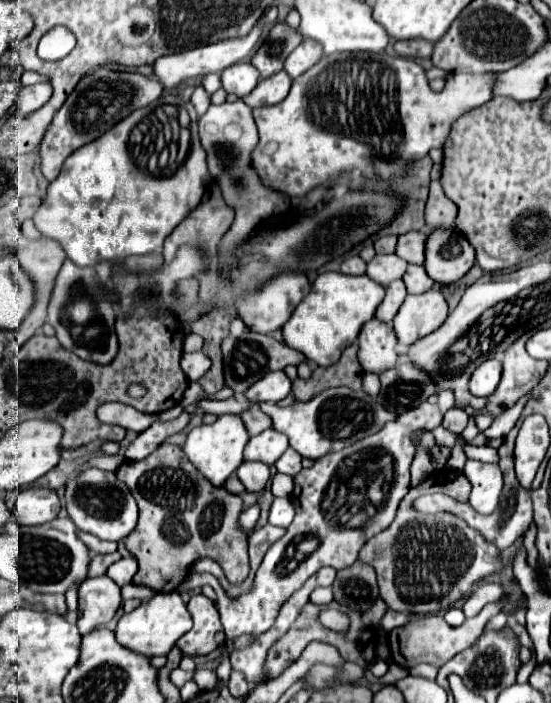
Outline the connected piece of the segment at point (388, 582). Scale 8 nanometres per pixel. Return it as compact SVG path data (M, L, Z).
M433 473L421 485L409 489L397 509L395 521L377 537L371 537L359 553L359 561L375 569L381 599L393 611L425 615L439 613L461 601L479 579L495 575L503 569L501 551L497 551L497 545L485 541L485 537L471 529L463 519L449 513L415 513L411 509L411 503L415 497L425 493L445 493L459 501L467 501L471 483L463 473L451 473L445 477L445 483L435 483Z

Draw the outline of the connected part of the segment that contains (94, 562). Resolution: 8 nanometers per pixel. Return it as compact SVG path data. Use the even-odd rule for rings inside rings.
M111 553L111 555L95 555L89 563L89 577L99 577L103 575L111 563L119 561L121 555L119 553Z

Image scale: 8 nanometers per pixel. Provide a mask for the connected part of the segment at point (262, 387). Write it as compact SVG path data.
M285 371L277 373L267 373L261 377L257 383L253 383L247 389L247 399L249 401L281 401L291 393L291 379L285 375Z

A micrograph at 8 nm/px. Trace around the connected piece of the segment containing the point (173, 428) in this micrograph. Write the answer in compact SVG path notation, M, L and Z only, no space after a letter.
M183 411L177 419L173 421L155 421L149 429L145 429L143 433L139 433L127 447L125 457L139 461L145 459L149 453L153 453L167 437L179 433L187 423L189 423L191 415L187 411Z

